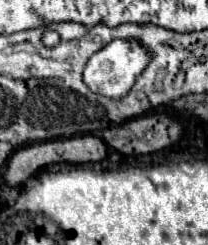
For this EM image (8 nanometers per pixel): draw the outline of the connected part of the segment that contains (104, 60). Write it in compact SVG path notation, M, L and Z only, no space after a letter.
M115 39L111 41L107 47L103 47L101 51L97 51L85 65L85 71L83 71L83 83L93 91L93 93L99 93L99 95L105 95L105 97L111 97L111 99L121 99L125 97L135 79L139 77L139 73L145 69L149 57L145 53L145 49L135 43L135 41L121 41L121 39Z

